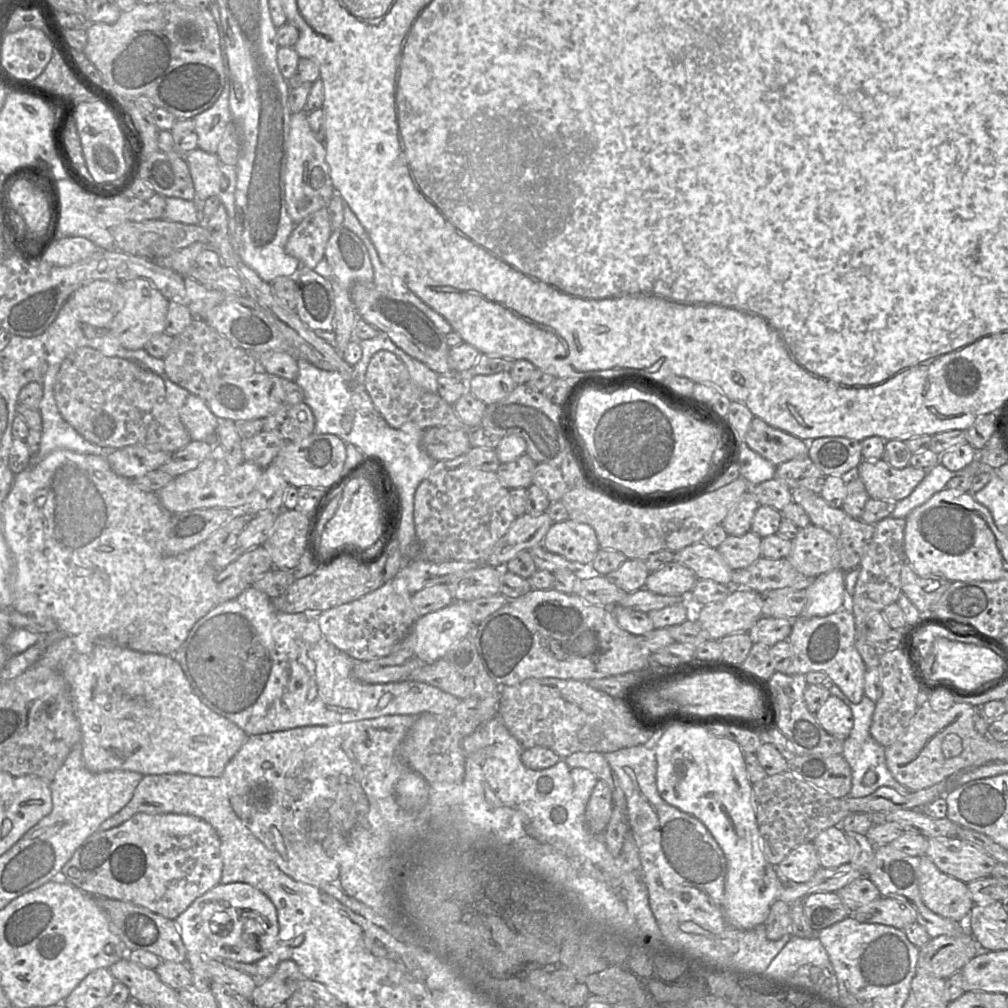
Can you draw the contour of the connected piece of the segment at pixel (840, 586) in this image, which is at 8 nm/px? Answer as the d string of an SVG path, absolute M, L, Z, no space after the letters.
M835 569L821 574L806 588L807 603L801 617L824 617L842 608L851 610L845 587L845 572Z

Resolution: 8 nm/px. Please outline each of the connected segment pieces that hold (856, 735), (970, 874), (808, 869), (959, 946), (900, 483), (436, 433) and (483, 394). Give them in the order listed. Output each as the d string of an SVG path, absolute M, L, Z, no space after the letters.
M836 685L831 686L829 691L833 696L846 703L853 713L854 726L848 738L844 741L844 748L841 753L848 762L852 772L852 786L848 796L854 798L865 797L882 786L893 788L901 794L910 792L911 790L900 784L892 776L886 765L885 747L878 744L870 734L872 717L876 706L875 702L864 695L859 703L854 703Z
M959 837L928 839L925 855L942 872L965 883L990 876L997 864L978 846Z
M812 842L795 847L778 865L773 866L778 876L794 883L810 880L821 867Z
M969 932L958 936L932 937L924 947L919 949L919 972L943 979L961 971L964 965L981 951Z
M862 460L855 471L870 498L899 501L908 497L928 470L907 466L895 468L886 461Z
M431 427L423 431L421 444L435 462L465 455L471 447L469 433L447 427Z
M509 372L474 375L467 380L467 391L486 405L503 400L515 386Z

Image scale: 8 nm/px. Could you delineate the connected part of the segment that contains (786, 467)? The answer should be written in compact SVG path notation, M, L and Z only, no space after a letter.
M794 458L776 466L776 478L790 489L806 488L821 493L826 476L808 458Z

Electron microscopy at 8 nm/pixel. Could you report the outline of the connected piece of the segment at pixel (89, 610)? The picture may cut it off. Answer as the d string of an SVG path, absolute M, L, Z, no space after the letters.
M66 449L54 450L41 459L38 457L33 457L31 464L25 470L23 470L22 472L14 476L11 490L8 493L3 503L3 514L2 514L2 520L1 520L3 536L13 557L13 573L12 573L13 606L14 606L14 609L22 615L34 617L36 619L49 619L53 621L57 626L58 632L63 632L64 634L67 634L67 635L98 636L102 638L111 638L111 639L114 639L117 642L117 645L120 647L125 647L137 652L172 656L178 650L178 648L183 644L184 640L188 636L188 633L190 632L194 624L200 618L205 616L216 605L216 596L218 594L218 591L217 591L218 589L217 589L215 580L219 571L214 566L215 553L211 553L207 551L205 543L202 543L199 546L193 548L192 550L189 550L187 552L181 553L176 556L168 557L163 555L163 538L165 534L165 527L167 526L173 514L161 504L155 492L147 492L147 491L141 490L139 487L137 487L133 483L132 480L133 479L126 479L124 477L117 475L111 469L106 457L104 456L82 454L82 453L78 453L78 452L74 452Z

